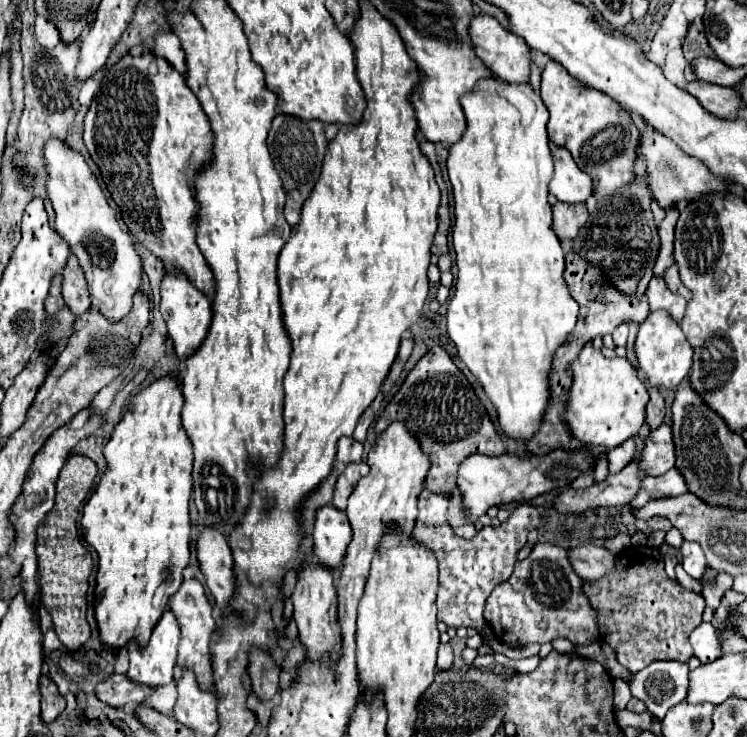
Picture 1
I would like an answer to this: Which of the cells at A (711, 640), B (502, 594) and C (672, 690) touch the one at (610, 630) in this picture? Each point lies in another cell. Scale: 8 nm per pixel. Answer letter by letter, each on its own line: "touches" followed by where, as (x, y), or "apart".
A: touches (689, 640)
B: touches (592, 607)
C: touches (660, 660)

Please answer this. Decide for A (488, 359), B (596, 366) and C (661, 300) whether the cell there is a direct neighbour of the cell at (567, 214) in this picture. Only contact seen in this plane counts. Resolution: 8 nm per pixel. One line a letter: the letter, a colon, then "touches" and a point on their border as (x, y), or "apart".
A: touches (552, 227)
B: apart
C: apart

